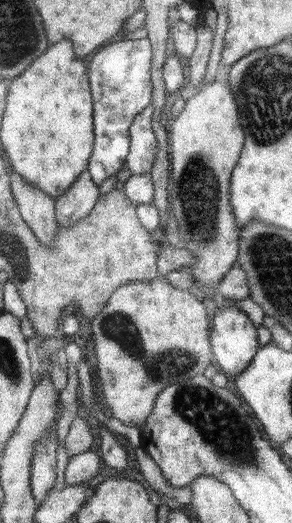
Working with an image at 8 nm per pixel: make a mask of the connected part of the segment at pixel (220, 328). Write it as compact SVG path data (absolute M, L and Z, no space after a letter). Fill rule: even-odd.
M237 306L216 310L211 326L210 346L215 365L227 376L239 376L260 348L253 322Z

